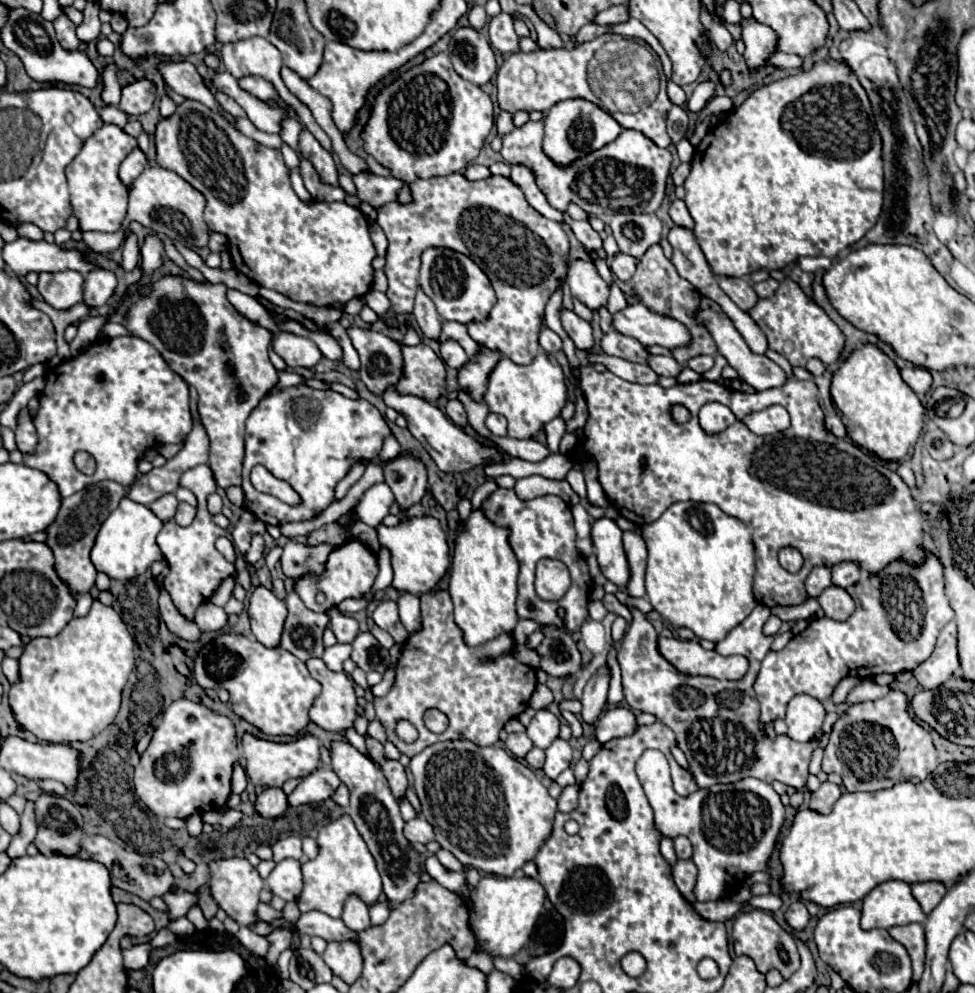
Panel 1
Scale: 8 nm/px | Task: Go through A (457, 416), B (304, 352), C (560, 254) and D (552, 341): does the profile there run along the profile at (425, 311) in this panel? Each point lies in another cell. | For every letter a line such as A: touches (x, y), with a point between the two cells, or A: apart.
A: apart
B: apart
C: touches (413, 302)
D: apart

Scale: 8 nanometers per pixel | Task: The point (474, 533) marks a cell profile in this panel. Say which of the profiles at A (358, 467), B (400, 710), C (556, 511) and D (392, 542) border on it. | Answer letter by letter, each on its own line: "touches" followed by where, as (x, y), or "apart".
A: apart
B: touches (463, 632)
C: touches (513, 553)
D: touches (450, 562)

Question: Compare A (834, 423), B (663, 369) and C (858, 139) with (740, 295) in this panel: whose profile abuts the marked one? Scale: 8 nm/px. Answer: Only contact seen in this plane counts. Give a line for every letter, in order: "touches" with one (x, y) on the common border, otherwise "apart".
A: apart
B: apart
C: touches (732, 276)

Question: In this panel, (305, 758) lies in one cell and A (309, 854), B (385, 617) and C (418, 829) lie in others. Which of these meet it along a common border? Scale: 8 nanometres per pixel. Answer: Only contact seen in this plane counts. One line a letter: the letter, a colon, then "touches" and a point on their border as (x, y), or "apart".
A: apart
B: apart
C: apart

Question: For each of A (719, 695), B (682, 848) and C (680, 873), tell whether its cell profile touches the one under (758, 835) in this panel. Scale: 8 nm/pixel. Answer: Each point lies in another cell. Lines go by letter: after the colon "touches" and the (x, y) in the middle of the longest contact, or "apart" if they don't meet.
A: touches (736, 781)
B: touches (689, 841)
C: touches (696, 878)

